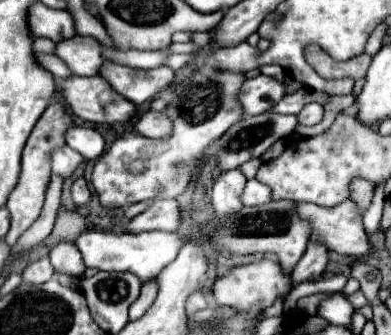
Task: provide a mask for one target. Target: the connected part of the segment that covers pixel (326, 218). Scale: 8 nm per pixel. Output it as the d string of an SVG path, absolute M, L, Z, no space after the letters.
M343 201L337 207L317 207L297 203L297 213L313 225L309 241L325 241L329 251L339 255L367 255L371 243L363 229L363 217L353 209L353 201Z

